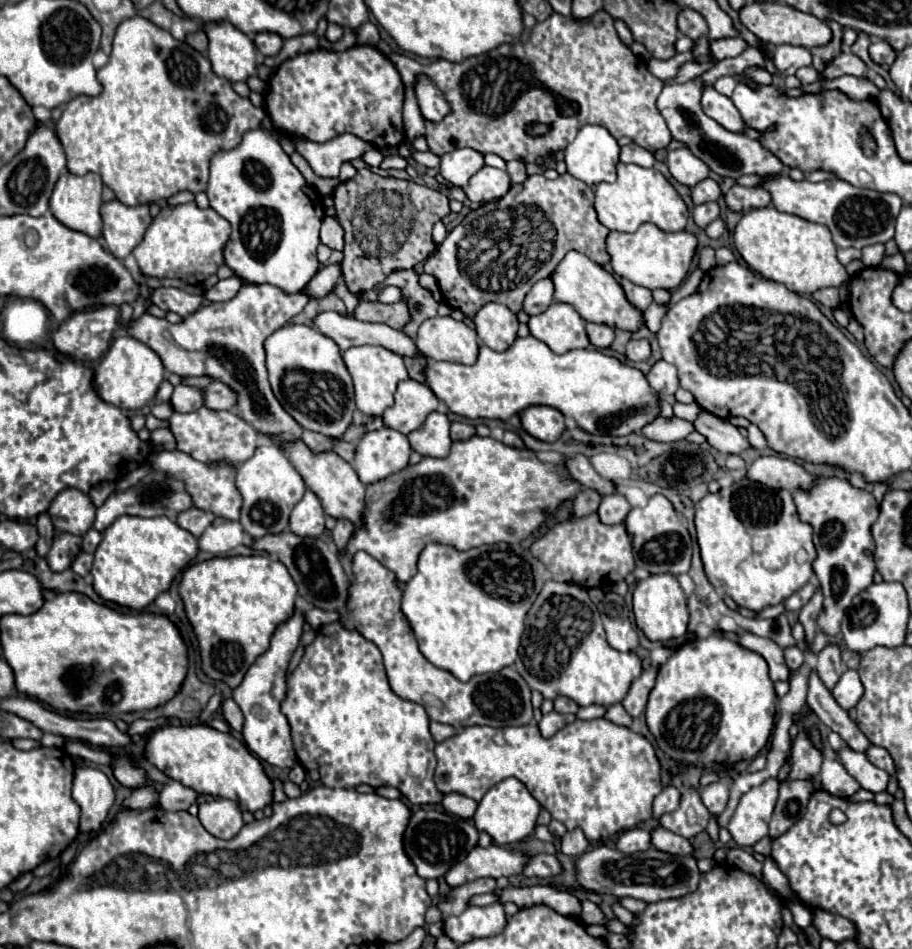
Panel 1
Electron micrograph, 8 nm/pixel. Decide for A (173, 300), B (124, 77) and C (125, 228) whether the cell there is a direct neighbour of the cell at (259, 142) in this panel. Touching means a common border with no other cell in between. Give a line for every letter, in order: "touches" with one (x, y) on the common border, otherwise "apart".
A: apart
B: touches (224, 150)
C: apart

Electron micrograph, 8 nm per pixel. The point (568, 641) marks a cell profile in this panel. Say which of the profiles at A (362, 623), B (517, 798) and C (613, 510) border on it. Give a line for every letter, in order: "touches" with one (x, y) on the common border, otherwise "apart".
A: touches (522, 678)
B: apart
C: apart

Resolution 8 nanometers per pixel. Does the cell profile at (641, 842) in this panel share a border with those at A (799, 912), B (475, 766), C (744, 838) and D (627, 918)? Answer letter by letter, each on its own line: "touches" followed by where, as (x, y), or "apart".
A: apart
B: touches (628, 829)
C: apart
D: apart

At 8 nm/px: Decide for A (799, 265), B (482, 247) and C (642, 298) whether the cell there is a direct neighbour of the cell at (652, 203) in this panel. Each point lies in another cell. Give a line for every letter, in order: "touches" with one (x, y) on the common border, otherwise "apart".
A: apart
B: touches (597, 215)
C: apart

